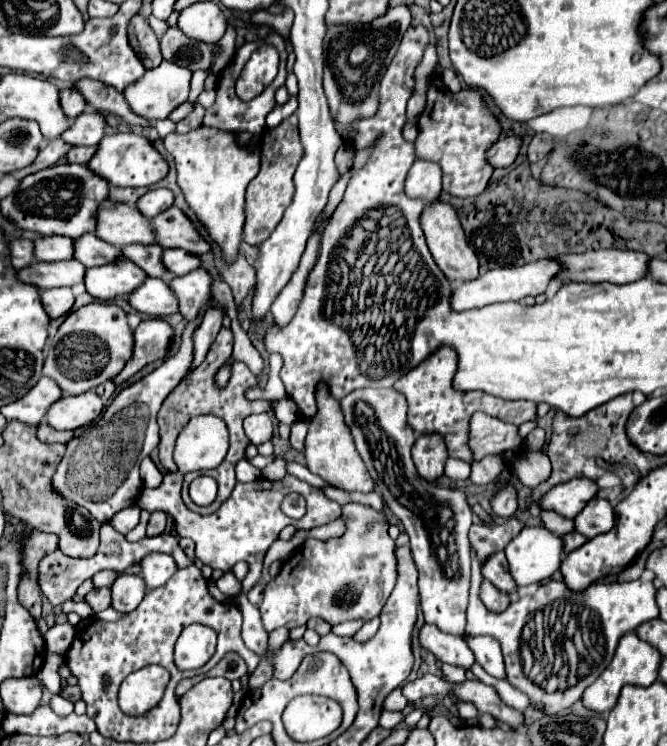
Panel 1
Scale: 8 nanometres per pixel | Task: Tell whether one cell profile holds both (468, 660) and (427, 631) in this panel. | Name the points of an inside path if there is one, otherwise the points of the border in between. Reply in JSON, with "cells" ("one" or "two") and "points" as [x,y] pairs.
{"cells":"one","points":[[464,653]]}

